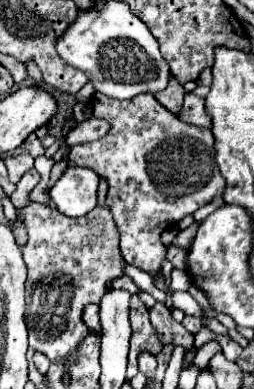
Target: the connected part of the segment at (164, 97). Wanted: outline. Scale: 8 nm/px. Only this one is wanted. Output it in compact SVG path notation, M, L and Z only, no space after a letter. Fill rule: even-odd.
M170 76L168 86L166 86L164 90L160 90L160 94L154 94L154 96L156 96L156 100L158 100L164 108L168 108L172 114L178 114L178 112L180 112L180 106L182 106L184 94L186 94L186 92L184 92L182 84L176 82L176 78Z

